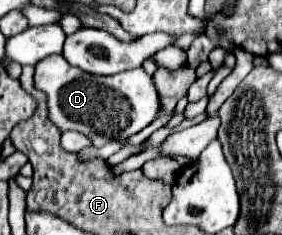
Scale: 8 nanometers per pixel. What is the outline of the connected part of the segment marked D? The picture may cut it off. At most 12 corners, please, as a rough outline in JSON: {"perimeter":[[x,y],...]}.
{"perimeter":[[63,56],[35,66],[61,132],[97,148],[161,110],[143,68],[91,76]]}

